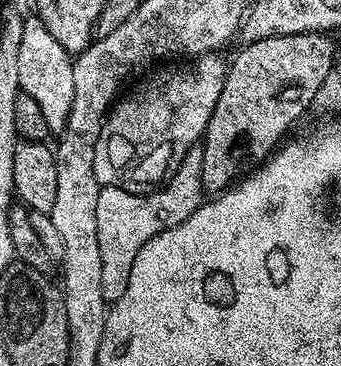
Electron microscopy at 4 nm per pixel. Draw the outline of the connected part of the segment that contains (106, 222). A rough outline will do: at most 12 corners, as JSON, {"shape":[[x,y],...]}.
{"shape":[[201,147],[164,186],[102,187],[95,202],[103,298],[123,298],[155,234],[203,203]]}

